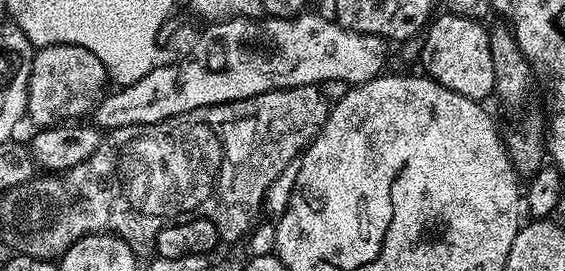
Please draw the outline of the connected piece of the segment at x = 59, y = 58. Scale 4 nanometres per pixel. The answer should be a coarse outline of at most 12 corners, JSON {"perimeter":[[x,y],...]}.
{"perimeter":[[84,46],[33,53],[27,119],[83,119],[104,100],[105,64]]}

